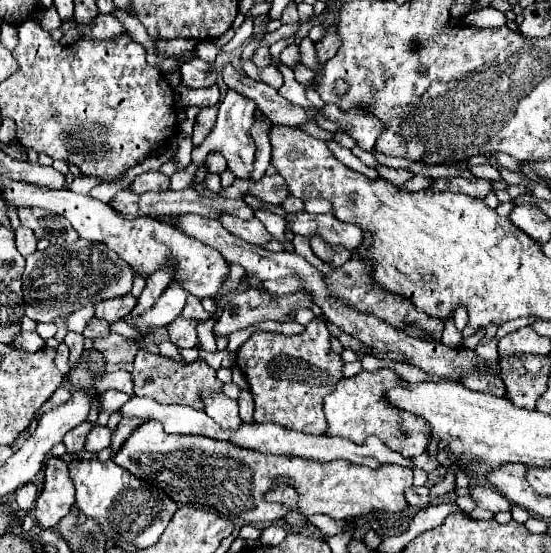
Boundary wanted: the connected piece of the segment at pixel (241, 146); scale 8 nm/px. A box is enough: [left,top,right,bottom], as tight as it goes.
[171,89,257,191]

